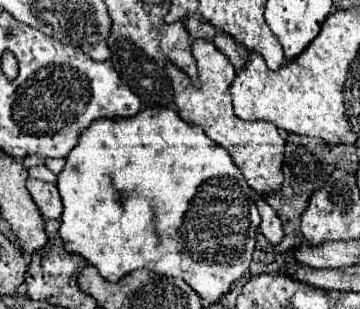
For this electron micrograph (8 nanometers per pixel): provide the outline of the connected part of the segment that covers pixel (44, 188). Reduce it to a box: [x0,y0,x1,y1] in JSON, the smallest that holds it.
[26,179,62,219]

